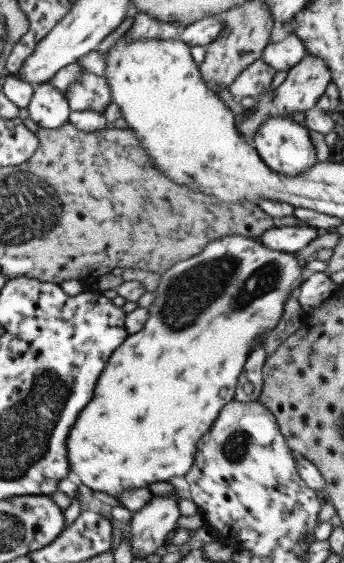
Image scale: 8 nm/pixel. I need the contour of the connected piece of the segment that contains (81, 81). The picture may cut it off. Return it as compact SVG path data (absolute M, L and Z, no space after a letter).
M85 71L74 84L70 84L64 96L71 111L92 110L102 113L110 103L110 89L106 79L90 71Z

